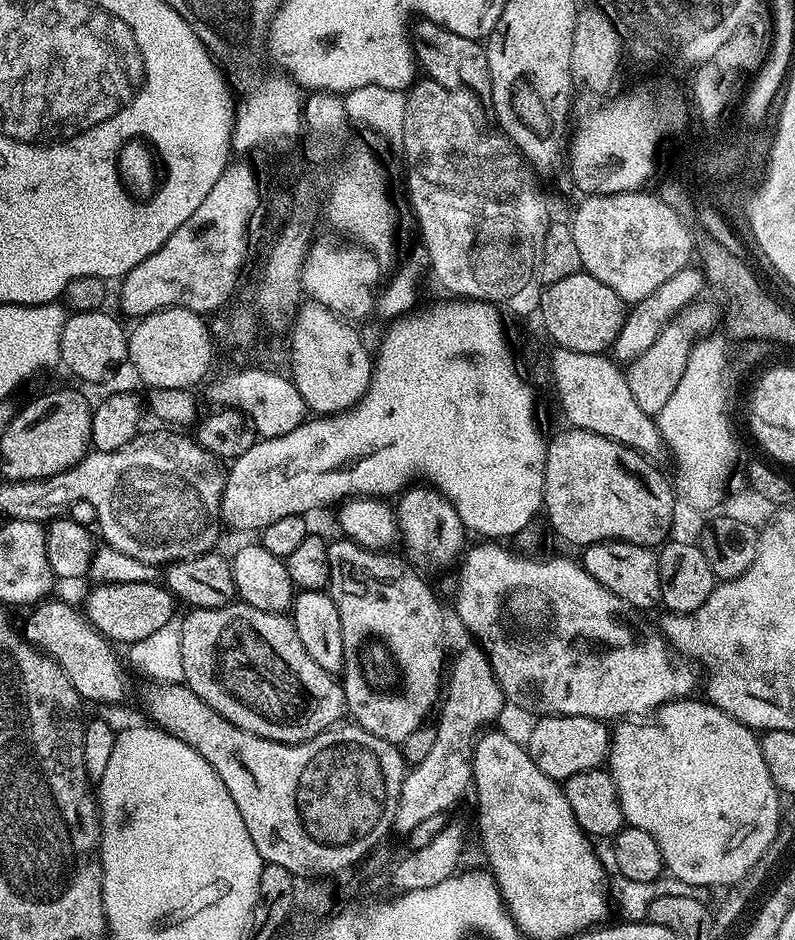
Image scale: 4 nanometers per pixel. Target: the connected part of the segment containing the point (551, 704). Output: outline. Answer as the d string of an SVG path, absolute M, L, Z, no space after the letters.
M480 542L477 548L467 549L459 565L460 589L456 592L456 612L474 635L488 636L483 647L491 659L493 670L497 674L502 673L499 681L507 703L509 700L517 704L524 712L536 712L537 717L585 716L616 722L621 718L640 718L636 716L691 693L688 691L692 684L686 673L679 672L672 665L665 641L656 634L643 636L640 632L631 632L616 613L625 611L625 604L610 594L606 586L594 582L594 578L590 578L577 561L575 564L560 556L553 560L527 560L524 557L527 555L511 556L496 544L499 543Z

